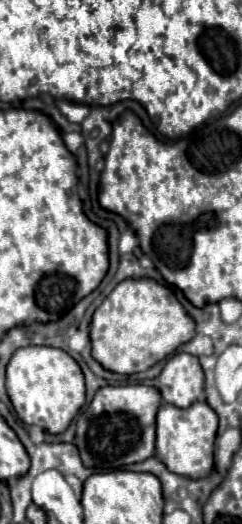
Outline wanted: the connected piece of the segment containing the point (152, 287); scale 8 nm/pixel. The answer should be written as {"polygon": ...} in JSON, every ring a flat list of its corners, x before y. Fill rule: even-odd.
{"polygon":[[151,278,123,280,95,310,89,334,93,358,105,370,129,376,149,370,181,344,189,342,195,334,195,324,169,288]]}

